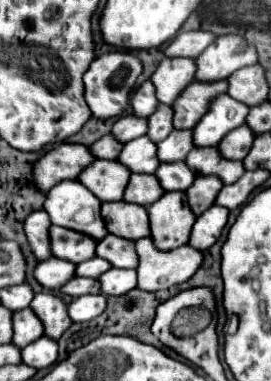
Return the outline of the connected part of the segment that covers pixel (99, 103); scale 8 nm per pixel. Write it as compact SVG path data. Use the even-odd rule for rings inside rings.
M120 49L120 51L102 53L100 57L96 57L90 63L88 71L84 73L84 87L86 87L84 95L86 95L88 107L92 109L92 115L98 119L108 119L108 117L120 115L128 105L128 97L136 85L136 79L140 77L140 73L142 73L142 63L134 51Z

